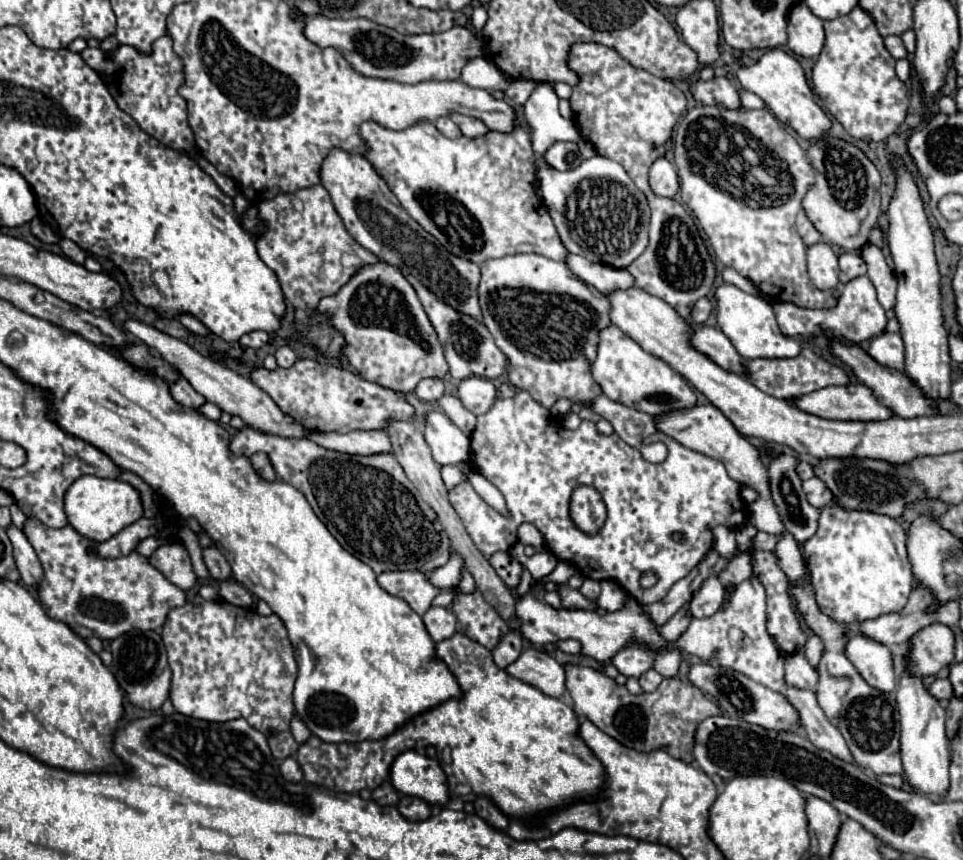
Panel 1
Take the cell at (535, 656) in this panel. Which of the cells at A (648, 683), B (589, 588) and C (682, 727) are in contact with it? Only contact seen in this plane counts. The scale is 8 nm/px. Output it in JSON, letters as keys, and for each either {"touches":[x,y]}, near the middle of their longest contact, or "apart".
{"A":"apart","B":"apart","C":{"touches":[565,679]}}

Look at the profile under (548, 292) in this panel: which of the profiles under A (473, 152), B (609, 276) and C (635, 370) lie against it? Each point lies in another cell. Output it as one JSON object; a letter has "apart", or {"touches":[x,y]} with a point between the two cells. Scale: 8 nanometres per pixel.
{"A":{"touches":[525,252]},"B":{"touches":[584,280]},"C":{"touches":[595,359]}}

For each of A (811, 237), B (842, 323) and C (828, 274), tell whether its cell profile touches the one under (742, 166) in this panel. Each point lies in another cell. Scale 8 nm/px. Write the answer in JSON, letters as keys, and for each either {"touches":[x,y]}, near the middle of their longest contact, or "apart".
{"A":{"touches":[797,229]},"B":{"touches":[825,308]},"C":{"touches":[811,280]}}

